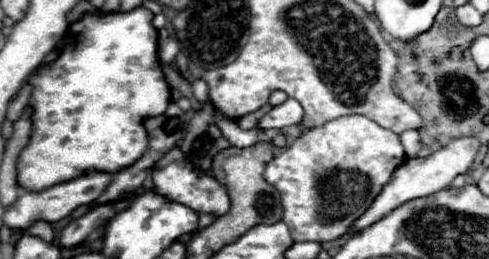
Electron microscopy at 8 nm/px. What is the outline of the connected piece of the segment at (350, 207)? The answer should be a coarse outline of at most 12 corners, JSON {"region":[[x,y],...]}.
{"region":[[363,115],[265,167],[295,241],[335,241],[405,161]]}

